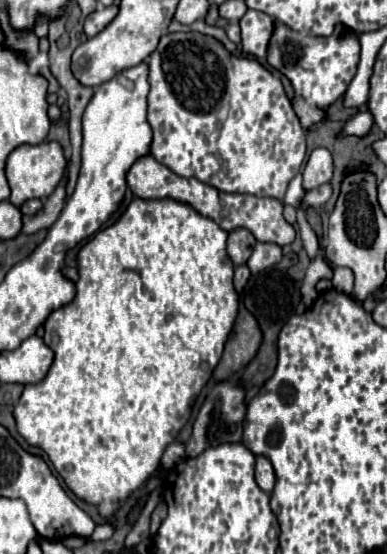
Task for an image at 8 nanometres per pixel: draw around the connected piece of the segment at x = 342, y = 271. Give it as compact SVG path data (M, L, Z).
M337 267L335 268L335 275L333 275L333 287L341 293L351 293L354 286L354 274L349 268Z

